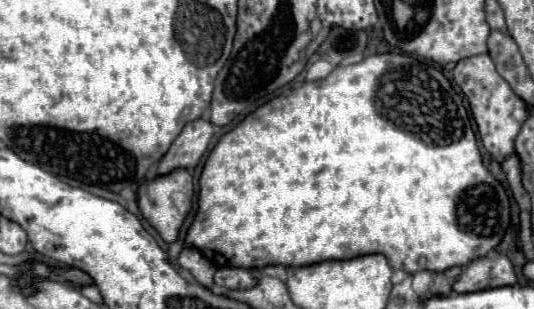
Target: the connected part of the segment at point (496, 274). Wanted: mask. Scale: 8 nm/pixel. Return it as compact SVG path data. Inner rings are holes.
M507 256L479 258L463 268L461 278L455 282L455 292L477 292L497 286L513 286L517 282L513 264Z

